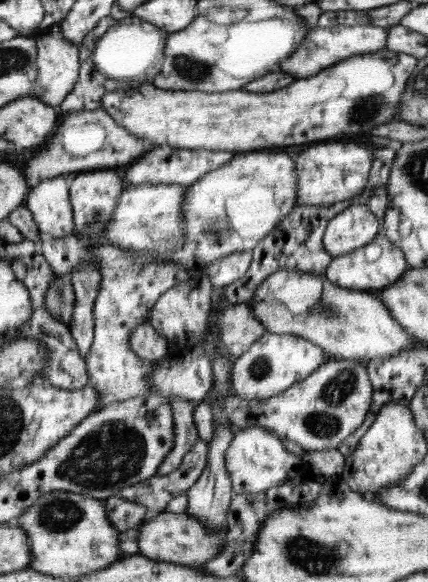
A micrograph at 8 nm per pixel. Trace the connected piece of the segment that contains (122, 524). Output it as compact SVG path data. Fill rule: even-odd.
M120 495L111 496L104 502L110 520L120 532L140 525L147 516L147 508L144 505L130 502Z

